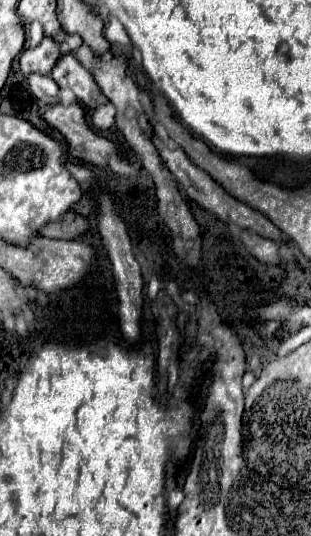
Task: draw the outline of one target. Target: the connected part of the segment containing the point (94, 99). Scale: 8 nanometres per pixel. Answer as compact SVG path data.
M72 54L60 56L58 64L52 70L52 78L60 88L70 88L78 96L78 100L90 110L108 102L98 90L98 84L92 74Z

